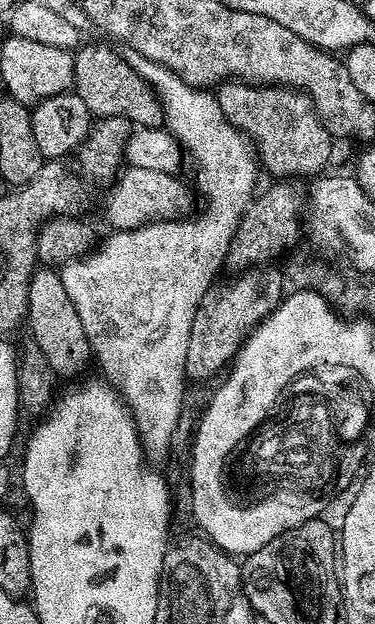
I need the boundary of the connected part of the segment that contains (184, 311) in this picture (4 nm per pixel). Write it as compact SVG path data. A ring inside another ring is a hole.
M136 54L130 55L128 57L128 62L133 69L141 77L143 77L146 82L148 82L149 87L153 89L153 92L157 96L157 100L160 101L162 109L163 109L163 124L164 127L167 129L167 131L170 133L170 135L174 136L178 143L180 143L184 151L187 153L188 159L189 156L191 159L193 159L193 164L195 167L197 167L197 188L196 191L199 193L201 191L201 196L203 199L205 199L205 209L202 210L201 213L198 211L196 214L190 214L182 219L179 220L155 220L152 224L143 224L140 228L127 228L124 230L113 230L110 231L108 234L109 237L106 238L105 241L98 243L96 247L94 247L92 250L85 253L84 256L78 256L76 260L69 261L68 264L62 264L60 265L59 271L61 273L61 281L63 282L63 286L67 286L67 294L69 297L71 297L71 302L75 302L75 310L79 310L79 322L83 322L83 330L87 334L87 338L89 339L89 346L91 349L91 356L92 359L95 361L95 364L98 364L99 367L101 367L100 375L104 377L108 383L112 384L114 388L117 389L117 395L121 397L122 400L125 402L126 408L128 408L129 413L133 416L133 425L137 428L137 435L141 437L141 447L145 449L146 457L150 461L153 460L161 460L164 458L165 455L169 452L169 447L173 444L173 435L177 432L177 423L181 420L181 403L185 400L185 384L187 385L187 377L185 375L185 359L187 358L187 342L191 342L191 322L195 322L195 310L199 306L199 302L203 298L203 294L207 294L207 290L212 286L212 284L215 283L215 281L218 279L217 271L222 271L224 262L225 262L225 255L227 254L227 250L231 246L231 238L235 234L235 230L239 226L239 222L241 221L241 215L245 213L246 206L249 205L249 201L253 199L255 195L255 189L258 187L257 184L257 172L259 173L259 161L257 159L257 153L253 147L252 144L249 143L249 140L246 136L244 136L239 129L231 126L229 122L227 122L227 118L223 114L223 110L219 110L219 102L217 101L216 95L212 91L206 90L204 88L193 88L190 86L187 82L183 82L183 78L179 78L177 74L175 74L171 69L169 69L167 66L163 66L162 64L157 64L153 60L148 60L147 58L143 58L142 56L138 56Z

